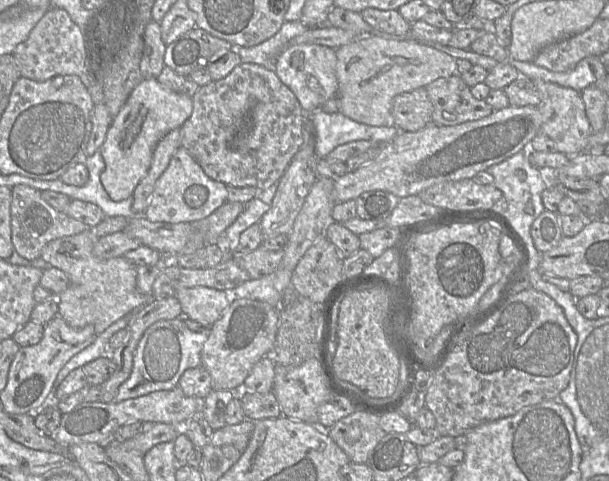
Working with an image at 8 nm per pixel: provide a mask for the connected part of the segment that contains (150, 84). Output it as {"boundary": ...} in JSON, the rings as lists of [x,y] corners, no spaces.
{"boundary":[[[142,79],[135,87],[112,119],[99,149],[105,163],[100,180],[113,201],[122,201],[132,196],[149,170],[153,151],[160,139],[171,130],[181,128],[192,110],[192,98],[166,88],[157,79]]]}

